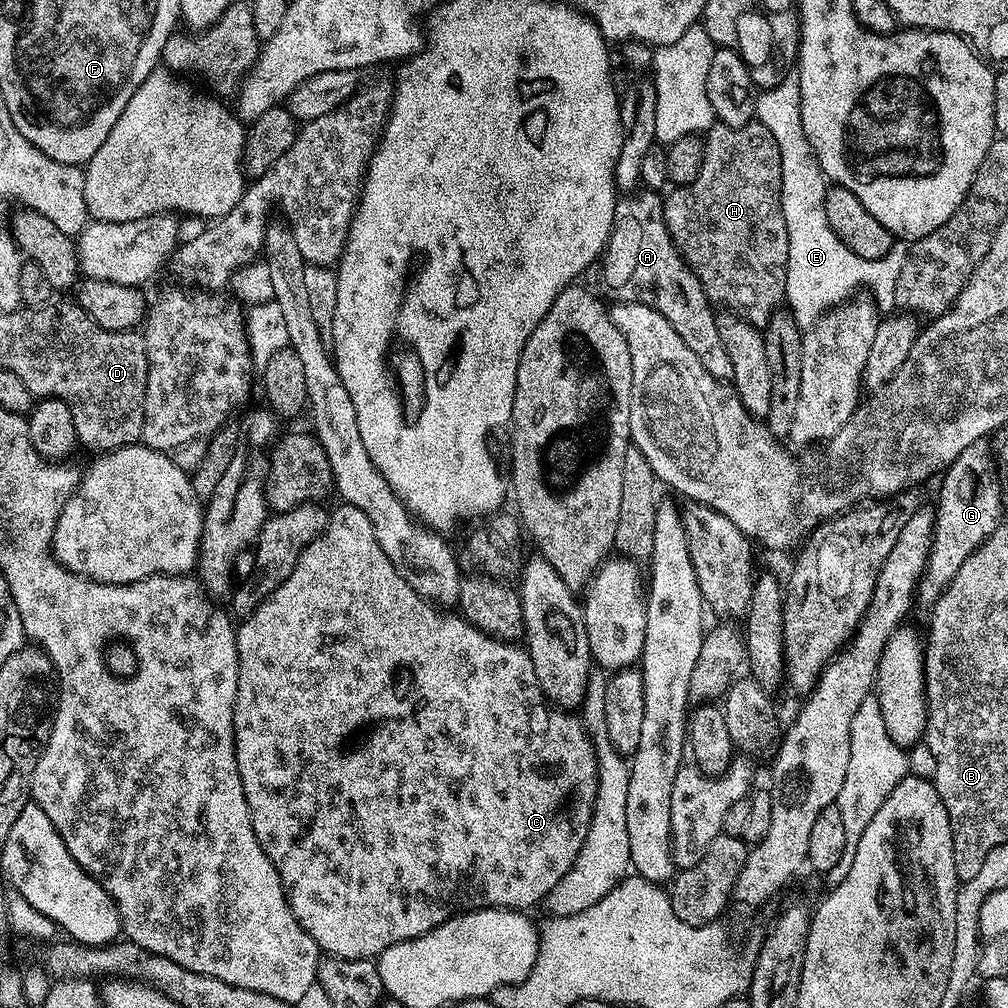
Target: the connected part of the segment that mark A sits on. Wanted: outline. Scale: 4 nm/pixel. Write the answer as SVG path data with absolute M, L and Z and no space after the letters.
M637 190L617 199L612 232L602 253L603 264L604 284L613 301L645 304L658 310L658 314L674 326L678 338L698 354L698 362L702 362L715 380L731 381L734 366L730 366L730 354L726 354L726 346L722 346L722 334L716 325L717 313L704 295L700 279L685 264L670 238L664 221L664 201L655 191Z

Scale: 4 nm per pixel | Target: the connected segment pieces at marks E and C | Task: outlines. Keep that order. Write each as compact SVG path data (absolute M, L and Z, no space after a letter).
M785 78L778 86L763 89L756 98L756 120L778 142L782 158L782 218L786 218L788 235L788 265L786 266L786 304L796 324L802 330L813 328L820 318L833 308L855 297L865 284L872 288L871 295L877 309L896 308L896 278L894 268L884 260L858 258L834 234L826 218L824 199L830 187L812 153L810 142L802 126L800 113L800 82Z
M337 503L337 508L331 509L328 525L323 534L310 542L306 550L298 558L290 578L274 590L247 618L239 621L236 628L236 649L238 650L238 686L236 687L236 701L232 711L232 733L236 743L236 761L238 774L242 778L242 790L246 794L246 806L250 810L250 822L254 826L254 834L274 870L278 870L280 881L284 887L284 896L288 899L290 910L294 918L314 938L321 953L328 956L340 956L344 960L370 960L379 958L390 946L398 942L406 942L418 938L422 934L432 932L440 924L446 923L457 914L478 908L510 908L513 910L528 910L531 904L543 901L558 886L558 882L570 870L574 858L578 858L578 850L586 842L586 834L592 825L592 808L596 804L598 790L598 762L596 761L596 747L584 729L584 721L579 715L559 706L553 707L542 686L538 682L538 674L534 674L534 662L530 658L527 647L516 642L494 640L482 630L475 628L469 620L452 610L441 610L437 605L418 595L398 574L394 562L386 558L386 550L378 546L378 538L374 538L374 526L370 526L370 518L358 506Z

